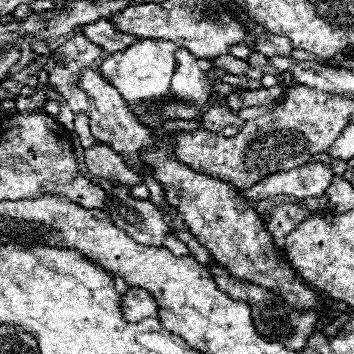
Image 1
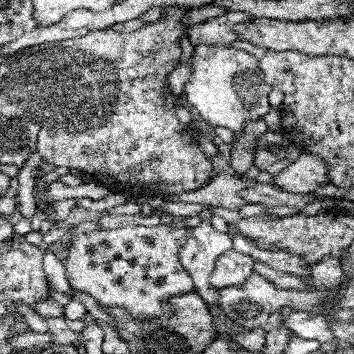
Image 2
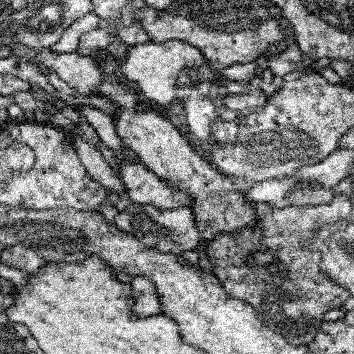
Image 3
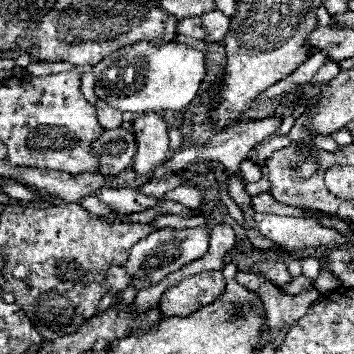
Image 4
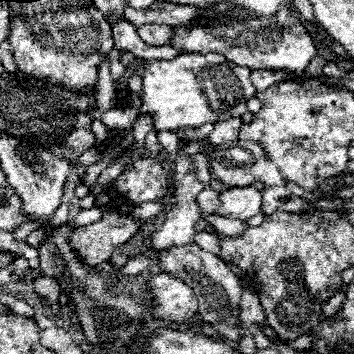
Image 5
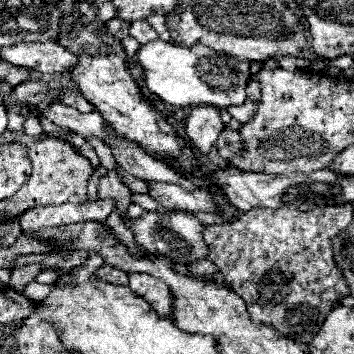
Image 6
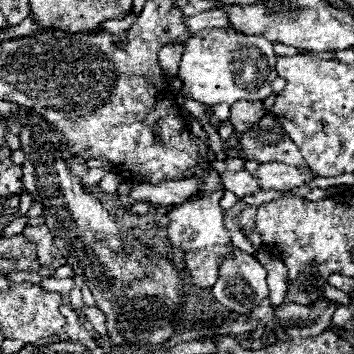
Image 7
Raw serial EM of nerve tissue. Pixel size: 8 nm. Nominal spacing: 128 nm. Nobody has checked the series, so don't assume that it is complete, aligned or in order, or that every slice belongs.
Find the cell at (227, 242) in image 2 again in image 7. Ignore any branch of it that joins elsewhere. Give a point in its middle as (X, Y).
(198, 224)

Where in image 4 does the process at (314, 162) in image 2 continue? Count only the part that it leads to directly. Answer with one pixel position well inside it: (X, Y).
(132, 201)

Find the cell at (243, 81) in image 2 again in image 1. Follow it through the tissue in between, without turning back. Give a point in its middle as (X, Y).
(143, 72)

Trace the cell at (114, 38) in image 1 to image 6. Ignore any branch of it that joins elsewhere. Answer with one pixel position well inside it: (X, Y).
(142, 31)

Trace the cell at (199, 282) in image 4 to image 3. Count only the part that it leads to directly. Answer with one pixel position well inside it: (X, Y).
(147, 301)

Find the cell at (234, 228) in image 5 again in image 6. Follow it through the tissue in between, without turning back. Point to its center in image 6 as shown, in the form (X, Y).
(139, 187)

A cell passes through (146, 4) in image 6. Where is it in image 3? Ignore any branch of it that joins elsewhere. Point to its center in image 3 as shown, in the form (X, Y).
(107, 0)

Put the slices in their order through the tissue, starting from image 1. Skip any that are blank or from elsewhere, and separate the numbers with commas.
1, 3, 6, 4, 5, 7, 2

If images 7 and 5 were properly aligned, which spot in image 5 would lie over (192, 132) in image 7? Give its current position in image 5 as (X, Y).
(174, 157)

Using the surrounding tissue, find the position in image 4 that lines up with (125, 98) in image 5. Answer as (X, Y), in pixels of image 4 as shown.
(212, 85)

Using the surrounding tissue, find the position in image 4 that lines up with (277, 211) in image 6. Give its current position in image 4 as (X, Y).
(76, 211)

